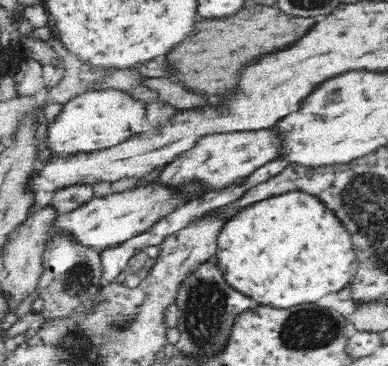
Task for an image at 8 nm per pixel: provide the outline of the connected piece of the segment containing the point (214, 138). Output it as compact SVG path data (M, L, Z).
M277 127L205 134L191 150L179 154L177 160L165 166L155 181L161 180L171 185L180 185L189 179L199 178L205 179L210 191L229 187L234 182L250 176L265 164L281 157L284 153L284 141L284 134Z

